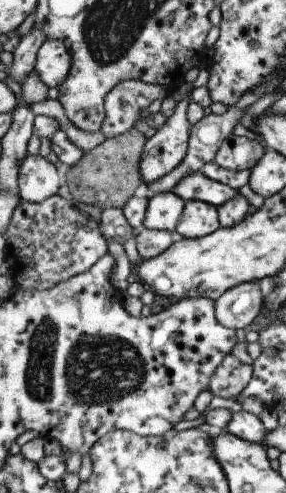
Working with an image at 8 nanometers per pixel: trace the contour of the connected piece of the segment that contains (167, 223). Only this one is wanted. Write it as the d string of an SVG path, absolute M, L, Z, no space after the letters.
M158 192L147 199L143 227L149 230L174 232L182 213L183 202L170 192Z

